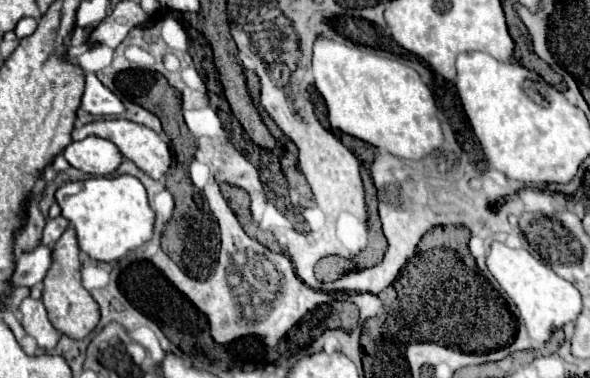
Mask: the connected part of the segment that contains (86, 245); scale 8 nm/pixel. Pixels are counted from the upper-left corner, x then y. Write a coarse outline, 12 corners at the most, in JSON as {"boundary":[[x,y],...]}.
{"boundary":[[130,174],[54,194],[78,246],[112,262],[152,238],[154,212]]}

